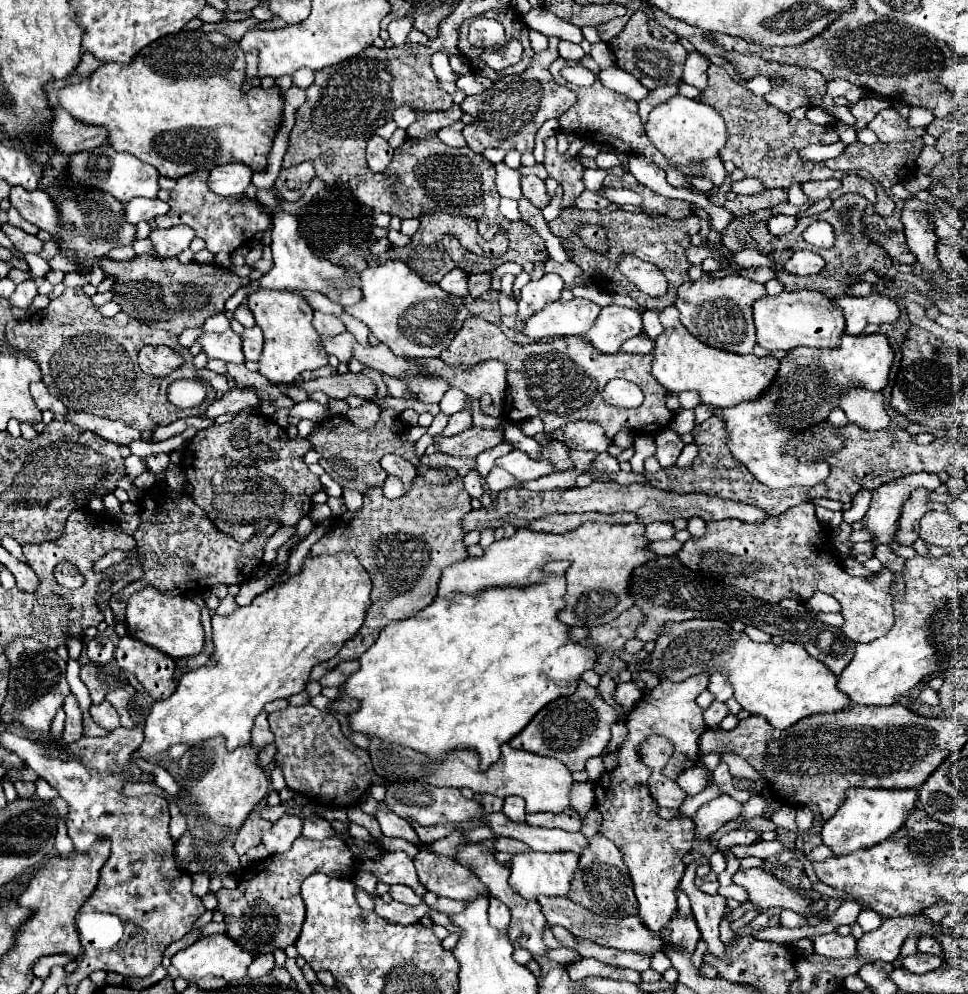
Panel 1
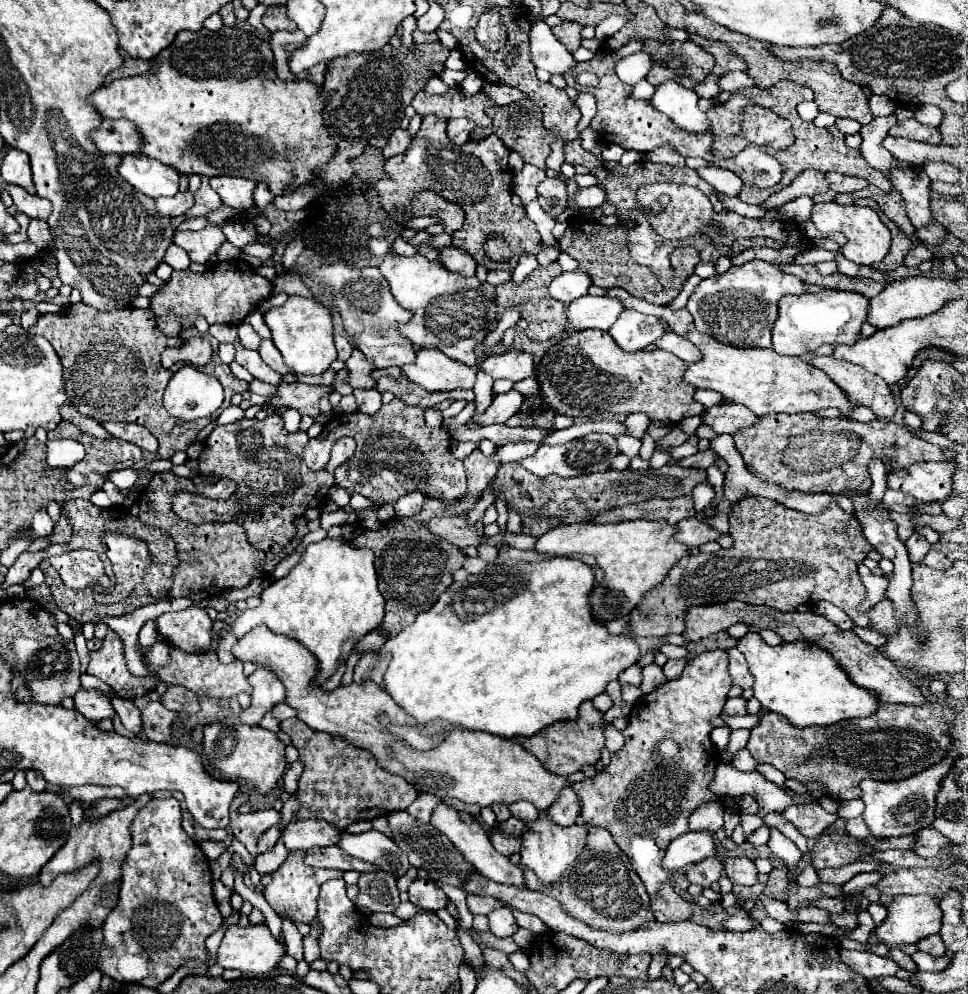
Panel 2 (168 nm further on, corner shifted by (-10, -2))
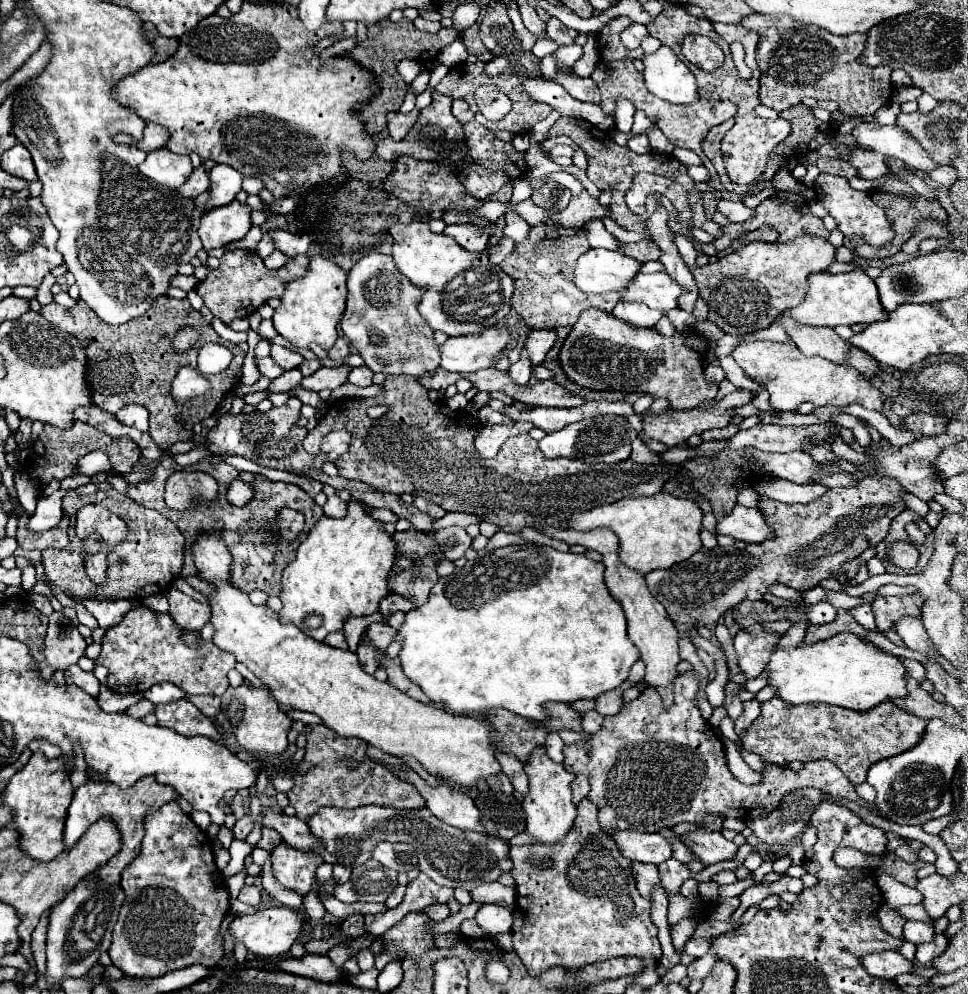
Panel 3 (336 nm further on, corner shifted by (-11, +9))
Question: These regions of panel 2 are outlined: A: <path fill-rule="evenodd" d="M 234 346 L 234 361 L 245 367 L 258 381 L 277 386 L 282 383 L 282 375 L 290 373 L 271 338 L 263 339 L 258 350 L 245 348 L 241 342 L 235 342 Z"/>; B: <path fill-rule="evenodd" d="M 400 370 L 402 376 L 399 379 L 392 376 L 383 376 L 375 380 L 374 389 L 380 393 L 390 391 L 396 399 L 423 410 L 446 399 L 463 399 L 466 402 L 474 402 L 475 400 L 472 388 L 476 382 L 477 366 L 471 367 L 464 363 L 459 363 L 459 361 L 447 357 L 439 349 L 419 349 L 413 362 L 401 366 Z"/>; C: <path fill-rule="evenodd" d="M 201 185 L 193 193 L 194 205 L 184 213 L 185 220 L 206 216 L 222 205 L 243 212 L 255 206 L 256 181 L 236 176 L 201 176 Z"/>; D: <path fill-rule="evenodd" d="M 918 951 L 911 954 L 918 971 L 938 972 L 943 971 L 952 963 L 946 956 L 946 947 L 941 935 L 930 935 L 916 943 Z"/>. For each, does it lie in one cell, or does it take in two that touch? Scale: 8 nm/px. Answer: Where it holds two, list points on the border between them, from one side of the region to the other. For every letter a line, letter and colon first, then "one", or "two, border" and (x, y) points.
A: two, border (258, 350), (259, 356), (281, 376)
B: two, border (402, 376), (404, 375), (428, 391), (471, 389)
C: two, border (210, 178), (208, 184), (224, 203)
D: two, border (918, 951), (923, 950), (935, 956), (945, 955)

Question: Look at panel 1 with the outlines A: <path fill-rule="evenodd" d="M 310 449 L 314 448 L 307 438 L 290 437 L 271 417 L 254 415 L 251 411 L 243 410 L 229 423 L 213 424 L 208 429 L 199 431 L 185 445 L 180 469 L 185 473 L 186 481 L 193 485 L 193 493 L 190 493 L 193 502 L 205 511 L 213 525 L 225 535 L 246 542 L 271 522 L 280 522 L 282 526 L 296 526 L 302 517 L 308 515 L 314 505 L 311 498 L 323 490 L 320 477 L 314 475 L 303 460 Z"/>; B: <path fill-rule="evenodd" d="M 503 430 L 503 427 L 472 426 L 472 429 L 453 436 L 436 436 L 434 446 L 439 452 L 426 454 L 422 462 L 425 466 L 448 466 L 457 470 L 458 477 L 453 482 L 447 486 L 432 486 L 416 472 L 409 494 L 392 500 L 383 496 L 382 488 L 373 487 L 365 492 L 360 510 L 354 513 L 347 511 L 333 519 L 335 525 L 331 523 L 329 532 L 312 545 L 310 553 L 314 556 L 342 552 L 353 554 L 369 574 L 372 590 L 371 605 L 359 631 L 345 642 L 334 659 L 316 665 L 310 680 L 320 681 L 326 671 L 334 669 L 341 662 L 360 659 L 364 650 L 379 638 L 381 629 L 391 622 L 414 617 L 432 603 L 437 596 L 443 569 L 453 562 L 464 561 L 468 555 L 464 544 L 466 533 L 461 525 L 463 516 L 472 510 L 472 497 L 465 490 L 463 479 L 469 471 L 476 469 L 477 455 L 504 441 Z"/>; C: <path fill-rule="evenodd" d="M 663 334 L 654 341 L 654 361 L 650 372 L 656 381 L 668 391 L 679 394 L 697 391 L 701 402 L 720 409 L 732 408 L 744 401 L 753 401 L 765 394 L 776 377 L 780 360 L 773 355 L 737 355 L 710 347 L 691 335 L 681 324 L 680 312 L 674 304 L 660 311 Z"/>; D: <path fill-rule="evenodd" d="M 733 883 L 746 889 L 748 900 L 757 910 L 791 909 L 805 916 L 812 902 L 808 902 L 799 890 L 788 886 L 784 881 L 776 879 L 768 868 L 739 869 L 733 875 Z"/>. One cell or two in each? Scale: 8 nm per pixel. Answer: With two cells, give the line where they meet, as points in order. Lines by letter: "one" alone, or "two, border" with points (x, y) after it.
A: one
B: two, border (439, 451), (454, 456), (475, 458)
C: one
D: one

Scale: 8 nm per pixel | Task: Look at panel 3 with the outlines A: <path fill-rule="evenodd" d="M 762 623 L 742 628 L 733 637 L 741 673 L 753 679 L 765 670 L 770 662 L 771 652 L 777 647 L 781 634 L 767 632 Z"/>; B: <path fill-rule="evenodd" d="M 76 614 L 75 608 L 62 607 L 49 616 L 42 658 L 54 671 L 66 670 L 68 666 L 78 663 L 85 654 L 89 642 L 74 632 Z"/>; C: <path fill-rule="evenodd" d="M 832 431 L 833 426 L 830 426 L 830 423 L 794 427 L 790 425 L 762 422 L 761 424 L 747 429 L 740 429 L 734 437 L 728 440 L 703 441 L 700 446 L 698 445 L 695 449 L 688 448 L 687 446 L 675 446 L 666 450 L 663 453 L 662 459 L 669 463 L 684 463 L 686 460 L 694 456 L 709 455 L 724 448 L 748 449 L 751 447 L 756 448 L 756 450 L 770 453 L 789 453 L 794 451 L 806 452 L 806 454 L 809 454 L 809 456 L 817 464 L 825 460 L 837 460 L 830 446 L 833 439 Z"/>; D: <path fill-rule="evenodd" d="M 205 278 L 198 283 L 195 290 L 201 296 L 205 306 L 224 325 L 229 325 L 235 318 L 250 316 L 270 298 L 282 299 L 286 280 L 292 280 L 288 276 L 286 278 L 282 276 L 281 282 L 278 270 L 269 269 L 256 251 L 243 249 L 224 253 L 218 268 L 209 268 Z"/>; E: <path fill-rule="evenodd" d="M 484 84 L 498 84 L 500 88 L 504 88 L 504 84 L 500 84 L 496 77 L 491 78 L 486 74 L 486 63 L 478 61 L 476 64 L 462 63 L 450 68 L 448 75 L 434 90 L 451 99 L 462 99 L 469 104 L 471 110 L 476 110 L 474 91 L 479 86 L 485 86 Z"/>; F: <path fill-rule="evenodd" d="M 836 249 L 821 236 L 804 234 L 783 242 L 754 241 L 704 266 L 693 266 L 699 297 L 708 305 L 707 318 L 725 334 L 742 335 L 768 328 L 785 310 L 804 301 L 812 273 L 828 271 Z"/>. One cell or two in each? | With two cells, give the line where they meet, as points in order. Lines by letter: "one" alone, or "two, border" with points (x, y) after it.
A: one
B: one
C: one
D: one
E: one
F: one

